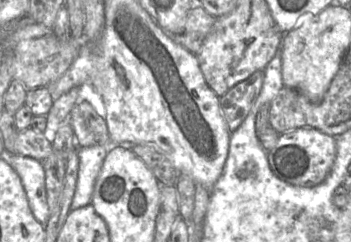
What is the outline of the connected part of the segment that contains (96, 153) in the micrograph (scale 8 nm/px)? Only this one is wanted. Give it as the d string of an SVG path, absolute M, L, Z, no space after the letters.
M99 145L79 148L78 178L71 210L91 204L95 184L109 148Z

